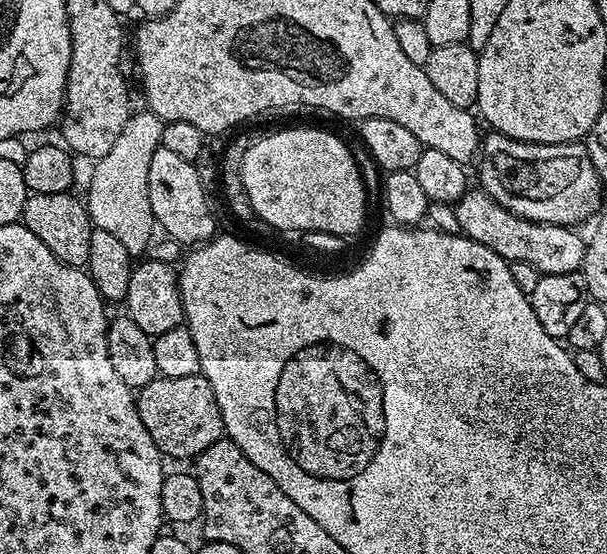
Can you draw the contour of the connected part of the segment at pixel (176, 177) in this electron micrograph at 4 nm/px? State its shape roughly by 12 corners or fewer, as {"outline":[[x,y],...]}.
{"outline":[[159,148],[154,222],[188,247],[218,232],[194,162]]}

